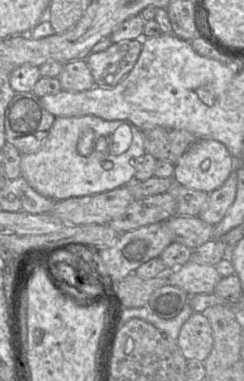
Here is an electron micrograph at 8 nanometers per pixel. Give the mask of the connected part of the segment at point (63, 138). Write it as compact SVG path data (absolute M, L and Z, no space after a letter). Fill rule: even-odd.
M92 115L55 117L42 147L34 153L22 155L20 167L22 176L36 192L61 201L131 184L135 179L137 161L145 153L143 132L129 121L106 121ZM86 130L94 131L96 144L91 155L83 157L77 151L77 144Z

